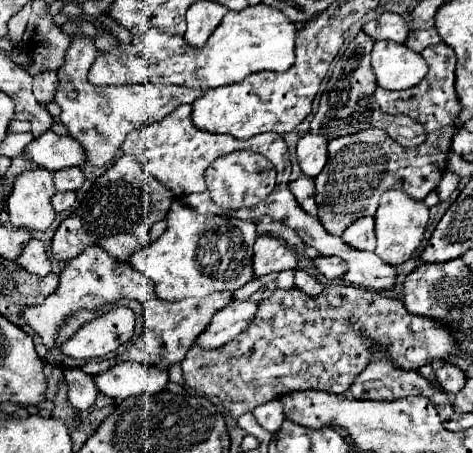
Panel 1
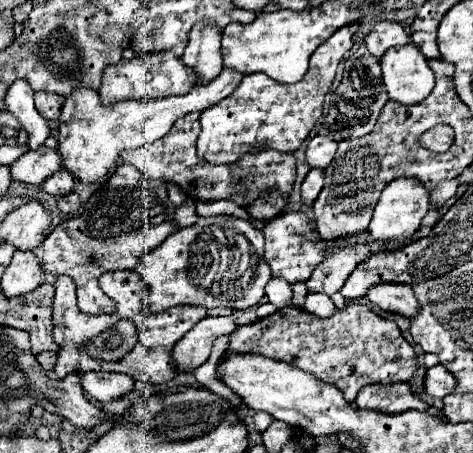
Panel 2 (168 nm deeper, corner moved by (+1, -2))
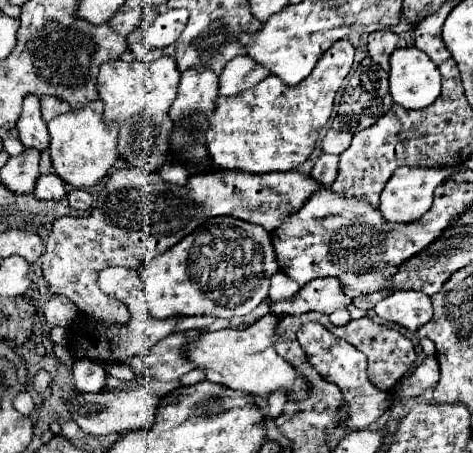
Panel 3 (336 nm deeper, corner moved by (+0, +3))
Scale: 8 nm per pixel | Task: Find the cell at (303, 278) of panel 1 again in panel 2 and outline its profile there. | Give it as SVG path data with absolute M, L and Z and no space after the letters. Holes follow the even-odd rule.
M308 294L306 296L306 304L304 304L304 310L308 310L310 314L316 314L320 318L330 318L334 312L336 312L336 306L334 302L324 296L324 294Z

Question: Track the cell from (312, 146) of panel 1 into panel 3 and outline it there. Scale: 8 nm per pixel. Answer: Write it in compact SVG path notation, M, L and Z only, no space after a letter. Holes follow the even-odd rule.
M329 129L327 135L323 137L321 149L323 149L323 153L335 153L335 155L339 155L339 153L343 153L343 151L349 147L351 137L353 137L353 133L345 133L345 131Z

